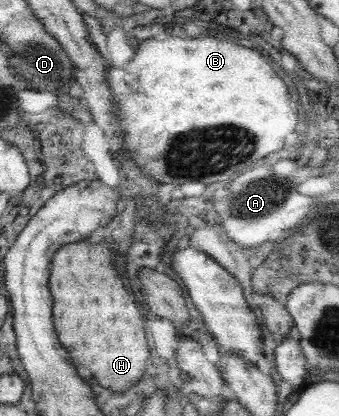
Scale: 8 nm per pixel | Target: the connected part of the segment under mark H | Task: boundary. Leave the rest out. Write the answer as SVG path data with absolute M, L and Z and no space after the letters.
M82 240L64 245L52 256L47 279L48 291L52 295L52 321L60 345L66 349L76 367L84 367L86 371L90 371L99 387L112 393L124 393L128 387L136 385L144 374L144 361L149 357L149 347L144 341L142 315L138 313L132 297L126 293L113 268L118 251L106 242L90 245Z

